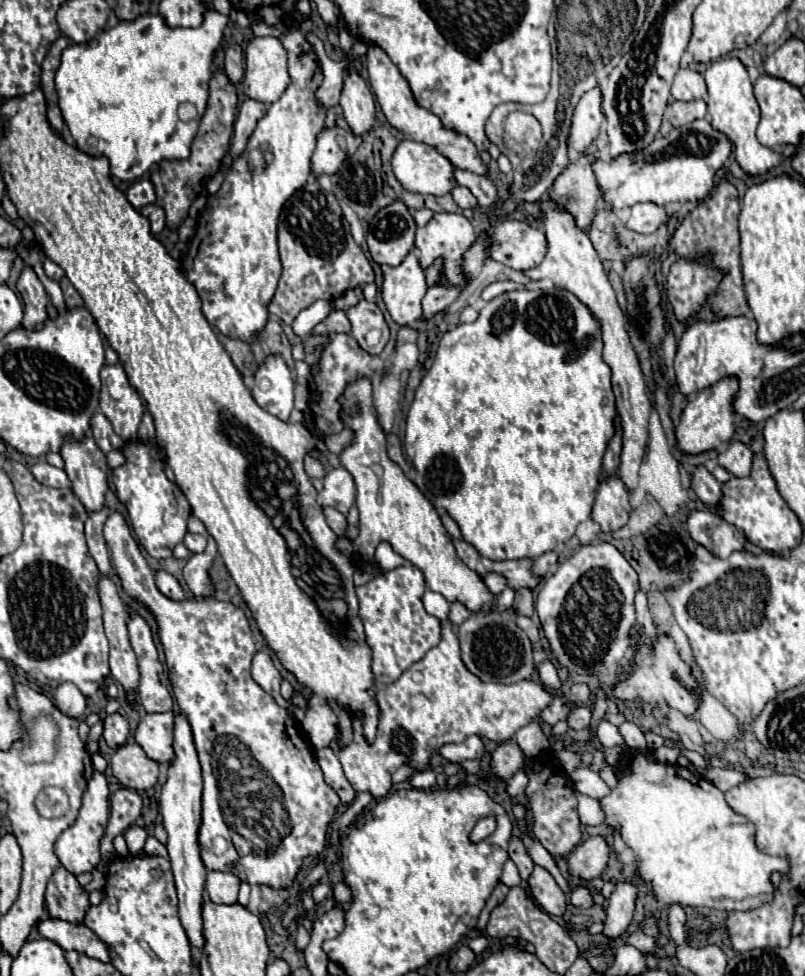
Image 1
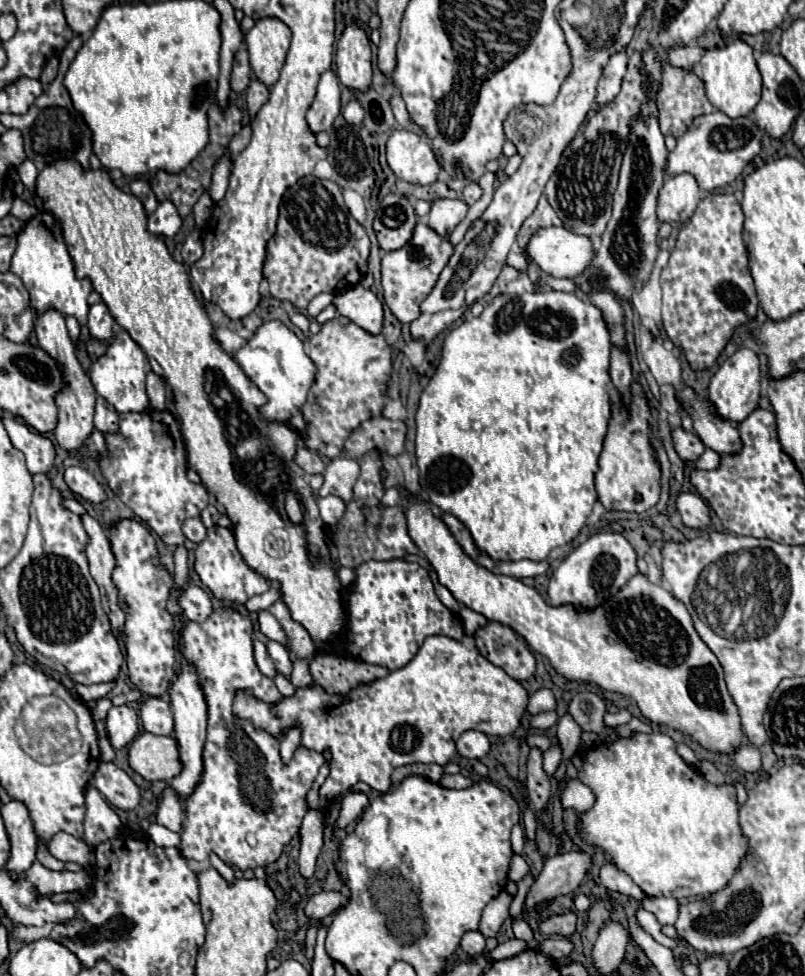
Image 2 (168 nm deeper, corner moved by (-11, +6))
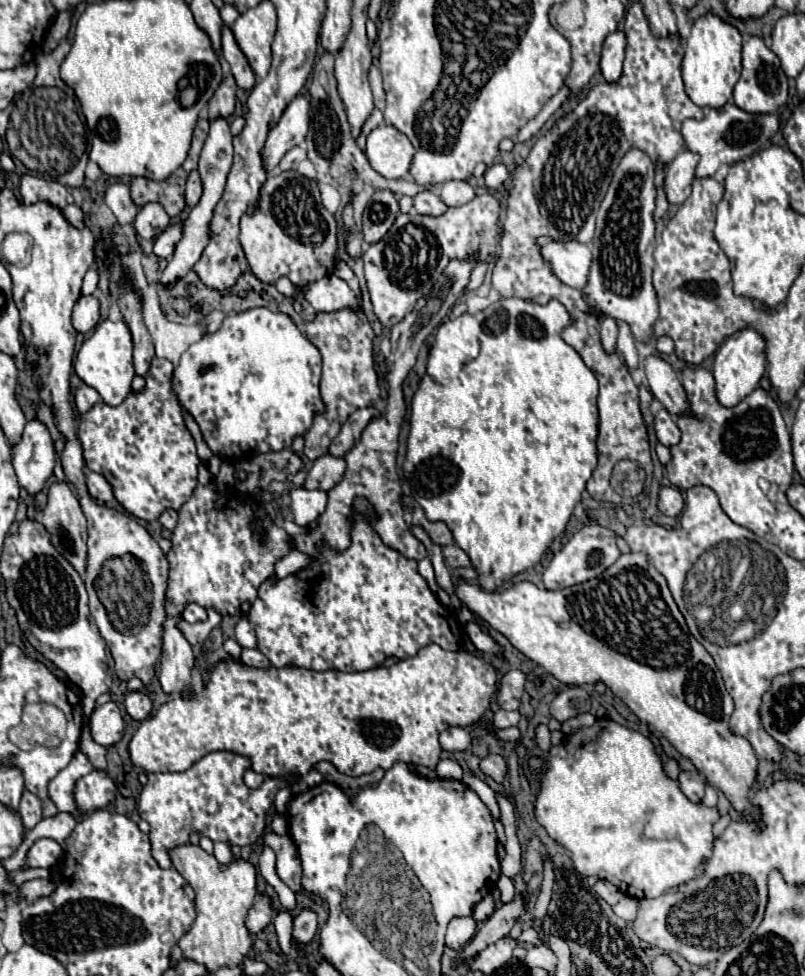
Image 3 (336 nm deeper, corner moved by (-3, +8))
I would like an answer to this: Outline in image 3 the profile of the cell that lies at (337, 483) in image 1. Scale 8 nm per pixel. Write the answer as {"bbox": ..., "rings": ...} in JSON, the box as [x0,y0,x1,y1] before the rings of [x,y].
{"bbox":[305,454,347,492],"rings":[[[325,454],[323,458],[317,458],[313,462],[313,468],[309,470],[307,480],[305,480],[305,488],[329,492],[331,488],[335,488],[343,480],[345,468],[347,468],[347,464],[343,458],[335,458],[331,454]]]}

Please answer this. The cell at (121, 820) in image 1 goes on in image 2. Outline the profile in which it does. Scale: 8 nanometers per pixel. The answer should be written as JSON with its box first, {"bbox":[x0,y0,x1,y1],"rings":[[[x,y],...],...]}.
{"bbox":[93,762,141,810],"rings":[[[101,762],[99,764],[99,768],[93,776],[93,784],[113,808],[133,810],[139,804],[139,798],[141,798],[139,788],[113,762]]]}

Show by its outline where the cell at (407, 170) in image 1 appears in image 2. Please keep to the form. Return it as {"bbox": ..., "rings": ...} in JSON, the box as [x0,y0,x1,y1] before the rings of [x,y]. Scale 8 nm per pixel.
{"bbox":[385,122,441,184],"rings":[[[398,122],[394,123],[394,132],[385,144],[385,152],[387,164],[399,180],[433,184],[441,172],[429,142],[415,132],[407,132]]]}

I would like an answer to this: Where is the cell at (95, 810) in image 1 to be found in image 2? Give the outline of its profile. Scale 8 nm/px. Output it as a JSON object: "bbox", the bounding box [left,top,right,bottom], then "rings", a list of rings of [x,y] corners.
{"bbox":[47,832,95,868],"rings":[[[57,832],[47,842],[47,848],[61,862],[77,862],[83,868],[89,868],[95,862],[93,848],[87,846],[83,840],[77,840],[75,836],[67,834],[67,832]]]}

